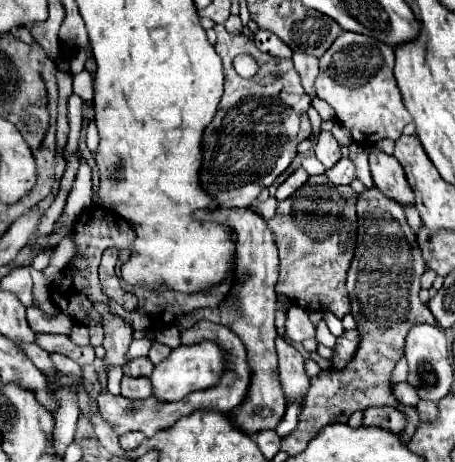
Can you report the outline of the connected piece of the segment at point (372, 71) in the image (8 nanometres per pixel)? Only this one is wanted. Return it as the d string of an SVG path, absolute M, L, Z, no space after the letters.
M344 31L332 47L320 57L320 73L314 81L316 95L324 99L334 111L338 121L354 135L354 142L370 147L380 139L398 139L402 135L404 125L412 121L408 109L404 107L404 99L400 95L400 89L396 87L396 79L392 73L394 67L394 49L390 49L386 43L380 43L368 35L360 35L354 31Z

